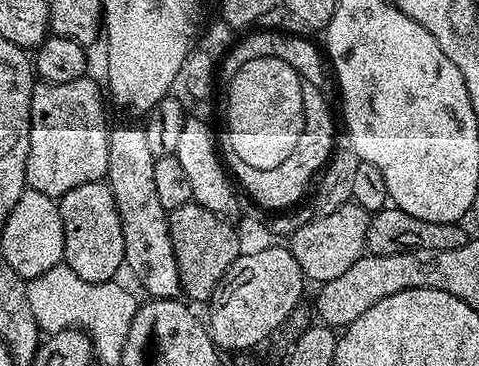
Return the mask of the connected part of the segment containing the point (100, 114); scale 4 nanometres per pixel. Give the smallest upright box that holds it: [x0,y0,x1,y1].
[26,75,110,198]

